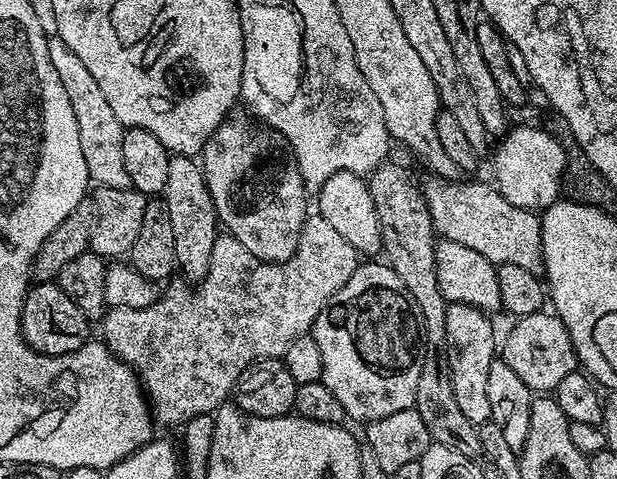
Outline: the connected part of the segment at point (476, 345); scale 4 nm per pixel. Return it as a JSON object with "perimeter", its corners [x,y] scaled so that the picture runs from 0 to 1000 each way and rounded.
{"perimeter":[[[729,633],[721,645],[721,737],[731,772],[731,814],[737,814],[737,839],[744,839],[744,856],[750,856],[757,881],[775,889],[794,883],[796,864],[796,839],[789,833],[789,779],[802,749],[802,718],[799,727],[799,685],[793,668],[788,653],[762,635]]]}

